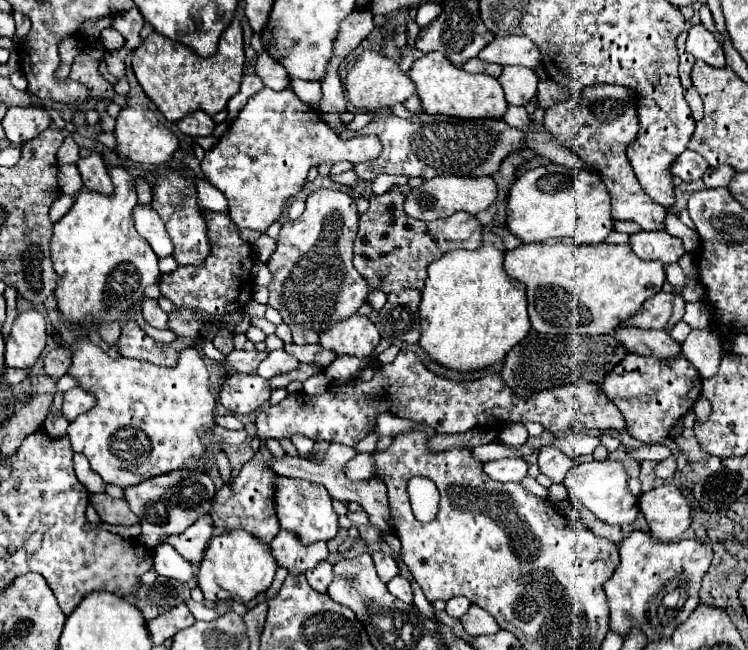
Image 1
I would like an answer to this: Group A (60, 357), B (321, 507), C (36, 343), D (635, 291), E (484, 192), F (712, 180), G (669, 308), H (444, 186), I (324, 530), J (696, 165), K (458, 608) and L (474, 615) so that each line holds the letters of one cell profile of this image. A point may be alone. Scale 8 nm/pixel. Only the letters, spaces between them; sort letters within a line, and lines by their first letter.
A
B I
C
D
E H
F
G
J
K
L

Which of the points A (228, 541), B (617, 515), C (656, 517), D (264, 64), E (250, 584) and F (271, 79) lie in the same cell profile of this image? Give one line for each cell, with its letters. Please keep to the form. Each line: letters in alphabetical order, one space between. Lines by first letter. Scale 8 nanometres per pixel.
A E
B
C
D F

